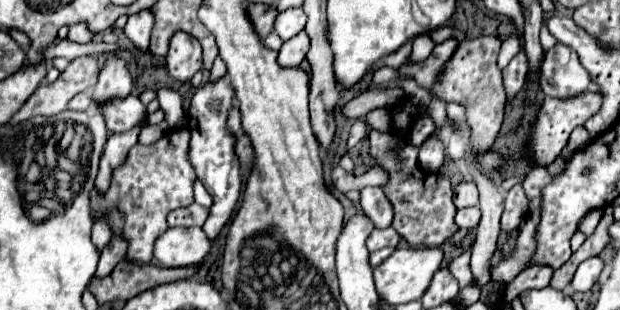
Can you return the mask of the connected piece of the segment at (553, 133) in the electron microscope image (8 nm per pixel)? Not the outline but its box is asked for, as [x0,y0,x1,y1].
[530,81,604,166]

